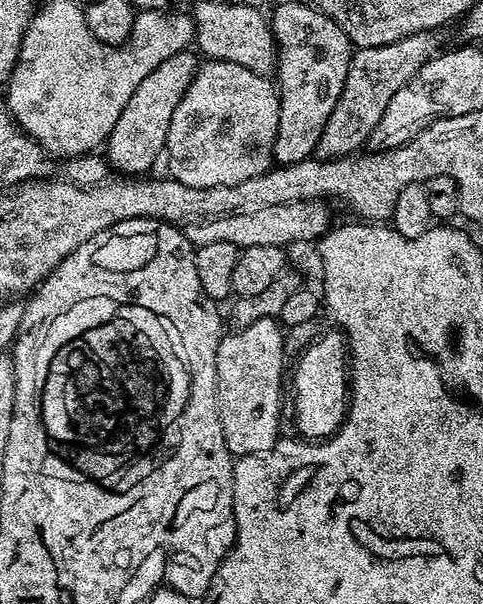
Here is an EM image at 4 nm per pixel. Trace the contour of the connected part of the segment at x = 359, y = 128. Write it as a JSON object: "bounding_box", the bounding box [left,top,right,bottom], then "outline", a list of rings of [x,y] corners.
{"bounding_box":[315,32,437,160],"outline":[[[422,32],[412,37],[401,38],[392,45],[357,48],[351,54],[344,89],[337,99],[336,107],[329,115],[320,141],[317,142],[315,158],[322,160],[347,158],[359,152],[369,142],[372,129],[379,123],[392,97],[437,52],[435,37],[433,32]]]}

